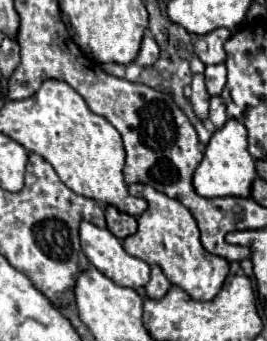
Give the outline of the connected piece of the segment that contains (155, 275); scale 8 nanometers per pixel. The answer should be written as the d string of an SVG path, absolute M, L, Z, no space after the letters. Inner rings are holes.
M151 266L151 280L149 280L149 284L145 286L147 298L159 300L159 298L163 298L163 296L167 294L169 288L171 288L171 284L169 284L169 280L165 278L165 274L161 272L161 268L159 268L159 266Z

